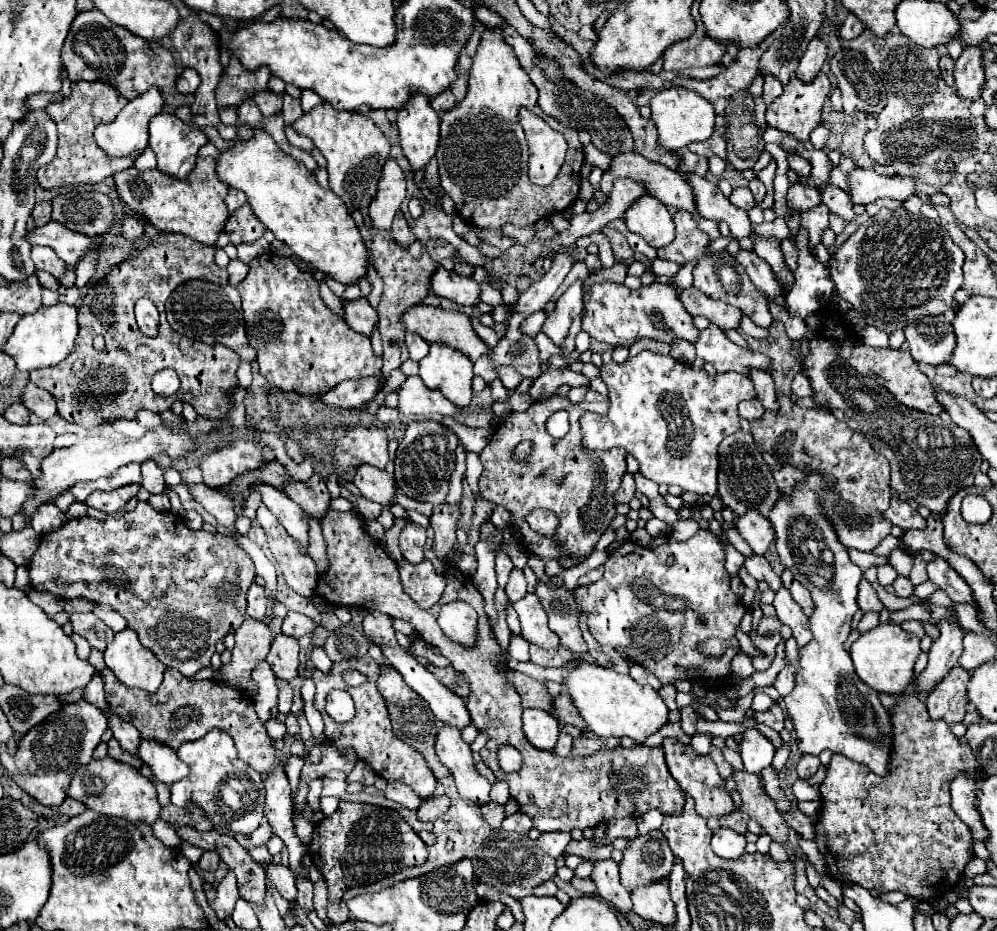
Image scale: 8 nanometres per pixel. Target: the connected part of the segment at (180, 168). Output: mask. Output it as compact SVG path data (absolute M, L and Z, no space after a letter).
M161 112L149 122L149 148L157 154L157 168L175 178L187 178L195 168L197 150L207 142L205 134L199 128L183 124L173 112Z

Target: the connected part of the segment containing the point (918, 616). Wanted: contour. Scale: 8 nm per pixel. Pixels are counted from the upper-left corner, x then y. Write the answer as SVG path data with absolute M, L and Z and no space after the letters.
M913 604L905 610L899 610L899 612L893 612L891 614L891 622L895 624L901 624L903 620L921 620L921 622L929 622L929 624L937 624L933 620L933 616L929 614L929 608L923 606L923 604Z

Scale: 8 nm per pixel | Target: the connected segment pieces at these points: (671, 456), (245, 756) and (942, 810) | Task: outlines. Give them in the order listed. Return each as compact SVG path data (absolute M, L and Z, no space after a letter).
M639 352L627 358L623 364L605 364L601 368L601 378L609 388L609 410L605 414L585 412L579 418L583 434L583 450L605 452L609 448L623 448L627 454L635 456L639 462L639 472L657 484L677 484L683 490L695 494L717 492L717 446L719 442L739 430L737 404L741 400L751 400L755 396L753 382L745 374L725 372L709 376L705 370L697 370L689 364L675 362L671 356L661 356L655 352Z
M103 670L101 678L105 682L105 698L109 704L109 714L117 714L125 722L131 722L143 738L153 738L165 746L177 750L183 742L199 740L213 728L223 728L235 740L235 748L239 758L249 764L253 770L273 770L277 748L273 746L273 738L267 736L261 720L257 718L255 704L247 692L239 688L231 688L223 682L215 680L191 680L177 670L165 670L165 678L155 694L145 694L145 690L129 690L121 686L117 678L113 678L111 670Z
M913 692L905 694L905 696L897 696L897 704L895 708L891 710L891 722L893 722L893 754L891 754L891 776L889 778L881 778L881 776L875 776L867 766L861 766L845 756L833 756L831 758L831 764L827 766L827 778L821 782L821 800L823 800L823 806L821 806L821 814L817 818L817 846L821 850L821 854L825 856L825 862L827 862L827 870L833 878L837 878L839 882L857 882L869 890L877 888L879 892L889 892L889 890L901 890L903 894L909 894L921 902L927 902L927 900L939 900L943 898L945 892L953 890L959 880L961 880L961 872L965 868L965 864L973 858L973 846L971 846L971 832L969 828L957 818L957 814L951 810L951 804L949 804L949 782L961 772L961 770L967 770L967 772L977 772L979 766L975 762L975 756L971 752L971 748L965 744L965 742L959 742L949 724L941 722L941 720L931 720L929 714L927 714L927 708L925 704L915 698Z

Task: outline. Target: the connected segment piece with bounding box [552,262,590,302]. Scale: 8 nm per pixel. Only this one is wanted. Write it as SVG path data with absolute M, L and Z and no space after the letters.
M577 262L573 265L570 272L565 277L564 281L561 283L557 292L554 294L554 298L552 299L556 302L556 297L561 296L565 290L572 285L577 280L585 281L590 275L589 270L585 264L585 262Z

